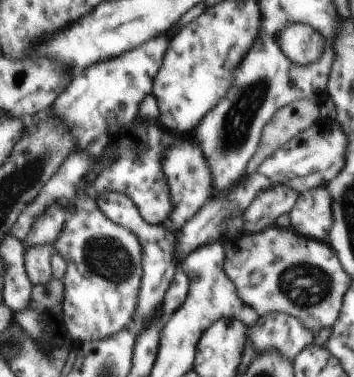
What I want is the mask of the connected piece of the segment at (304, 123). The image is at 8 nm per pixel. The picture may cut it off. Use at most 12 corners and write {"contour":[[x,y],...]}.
{"contour":[[292,101],[262,129],[247,163],[254,173],[280,146],[319,120],[318,103]]}

